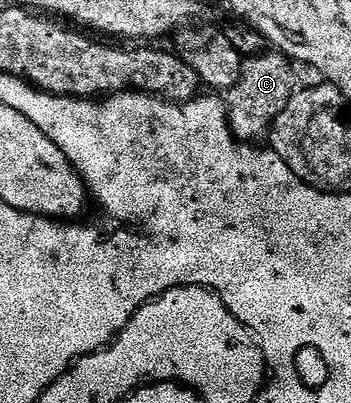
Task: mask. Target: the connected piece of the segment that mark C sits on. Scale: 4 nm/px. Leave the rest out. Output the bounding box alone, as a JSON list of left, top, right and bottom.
[228,50,295,142]

